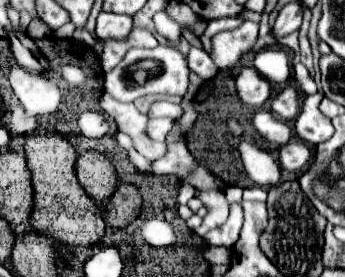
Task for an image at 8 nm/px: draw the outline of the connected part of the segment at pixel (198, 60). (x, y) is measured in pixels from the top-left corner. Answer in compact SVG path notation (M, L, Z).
M190 48L188 64L190 64L190 70L196 72L204 82L213 79L219 71L208 52L202 48Z

